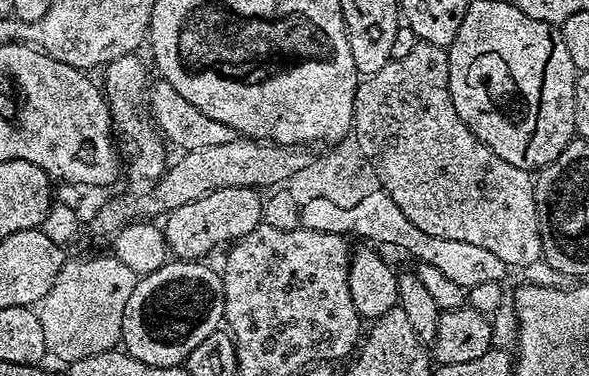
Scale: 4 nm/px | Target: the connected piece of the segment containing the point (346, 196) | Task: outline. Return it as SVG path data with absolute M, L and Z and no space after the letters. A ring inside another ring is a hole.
M355 135L344 136L343 139L337 141L336 146L340 150L328 155L317 155L301 170L296 170L287 178L282 178L270 187L261 189L261 223L278 230L294 229L299 227L299 209L314 198L324 197L346 209L356 205L367 195L371 195L375 190L381 188L377 172L374 170L373 164L362 154Z

